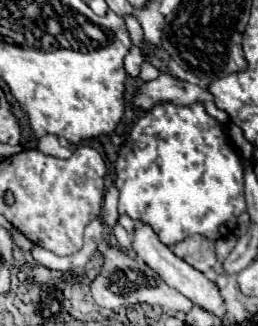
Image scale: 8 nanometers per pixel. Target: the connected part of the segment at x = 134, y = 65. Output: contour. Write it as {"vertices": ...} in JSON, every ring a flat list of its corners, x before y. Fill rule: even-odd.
{"vertices":[[132,45,132,47,128,49,128,55,124,57,124,69,126,69,132,77,138,77,138,69,140,69,142,61,144,61,144,55,142,55,140,47]]}

